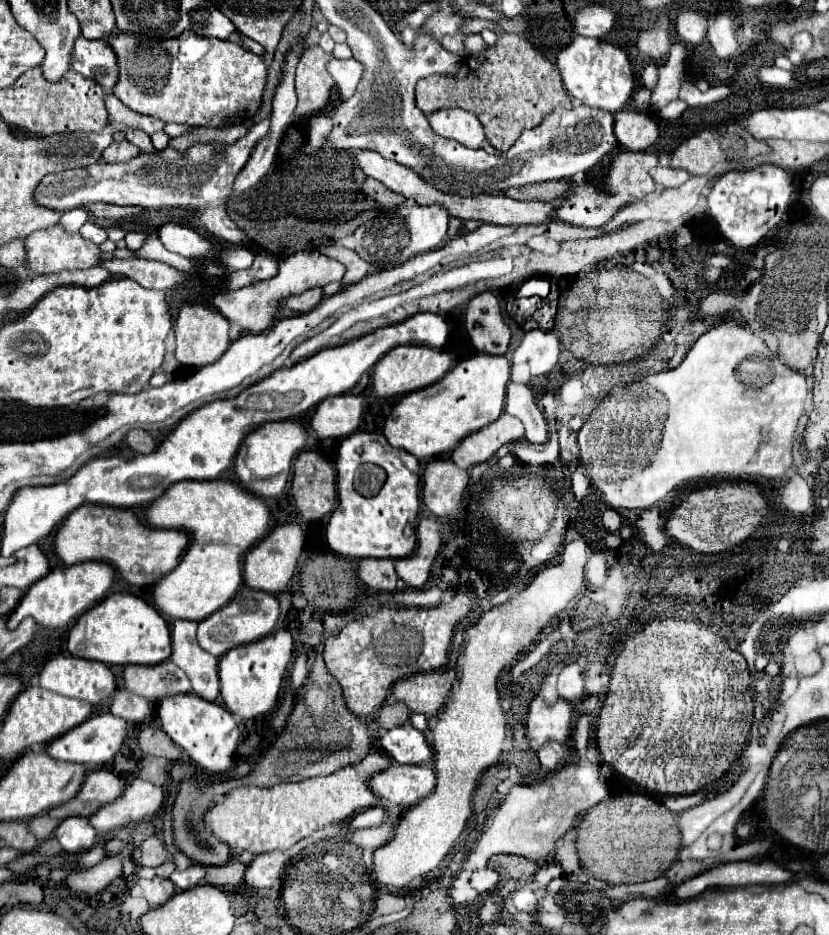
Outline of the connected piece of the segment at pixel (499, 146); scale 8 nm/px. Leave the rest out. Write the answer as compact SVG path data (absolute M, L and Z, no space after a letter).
M507 31L499 33L495 45L487 45L479 57L463 59L455 75L421 79L415 87L415 101L425 115L451 107L473 111L483 123L489 143L501 153L517 141L521 131L537 127L555 107L571 107L557 67L535 51L525 37Z

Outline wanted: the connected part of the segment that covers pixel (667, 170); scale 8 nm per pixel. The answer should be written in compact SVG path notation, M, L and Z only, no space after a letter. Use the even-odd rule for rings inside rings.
M655 167L651 171L653 181L659 187L681 187L691 175L683 169L671 169L671 167Z

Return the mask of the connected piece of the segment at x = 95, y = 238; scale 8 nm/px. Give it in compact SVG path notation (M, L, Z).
M85 223L85 225L79 229L79 233L81 233L85 239L89 239L89 241L93 241L93 243L97 243L97 245L101 245L101 243L107 239L105 229L99 227L99 225L95 225L95 223Z

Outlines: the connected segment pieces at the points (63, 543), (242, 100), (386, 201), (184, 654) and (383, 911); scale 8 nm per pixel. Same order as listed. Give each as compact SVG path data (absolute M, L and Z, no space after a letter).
M79 507L77 511L73 511L73 515L69 515L69 519L65 519L65 523L59 527L57 535L55 535L55 551L57 557L65 563L65 565L75 565L81 561L105 561L105 563L113 563L113 567L117 567L117 573L131 585L153 585L159 579L163 579L167 573L171 573L177 563L181 561L181 555L185 553L189 545L189 535L177 529L153 529L147 527L145 523L141 523L137 519L137 515L133 511L117 511L117 507Z
M113 31L107 37L107 43L109 47L113 47L113 53L117 55L119 63L119 81L113 93L129 109L137 113L163 119L165 123L187 123L195 127L225 127L225 123L249 121L261 105L267 81L267 67L263 65L259 55L243 49L237 43L215 37L199 37L193 35L193 31L185 31L175 39L151 39L149 35L127 35L121 31Z
M367 177L365 183L363 183L363 191L373 197L379 205L383 207L399 207L405 203L405 197L403 195L397 195L395 191L389 191L383 183L375 181L373 177Z
M177 619L173 623L171 661L187 673L193 685L193 693L201 695L207 701L215 701L219 695L219 659L199 647L195 639L195 629L197 623L193 621Z
M381 893L381 895L377 895L373 915L389 915L389 913L395 913L395 911L401 911L401 909L405 909L405 901L401 903L401 895Z

